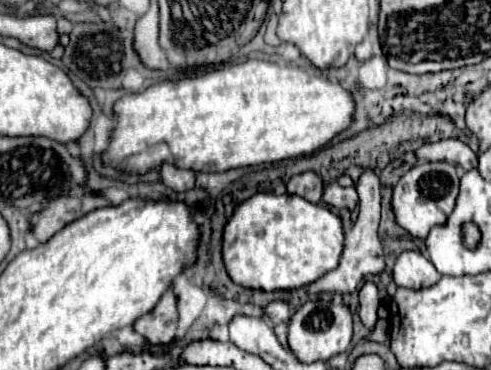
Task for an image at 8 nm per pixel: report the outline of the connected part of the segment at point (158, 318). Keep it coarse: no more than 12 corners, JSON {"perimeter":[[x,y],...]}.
{"perimeter":[[170,286],[154,310],[134,322],[152,344],[176,336],[176,296]]}

